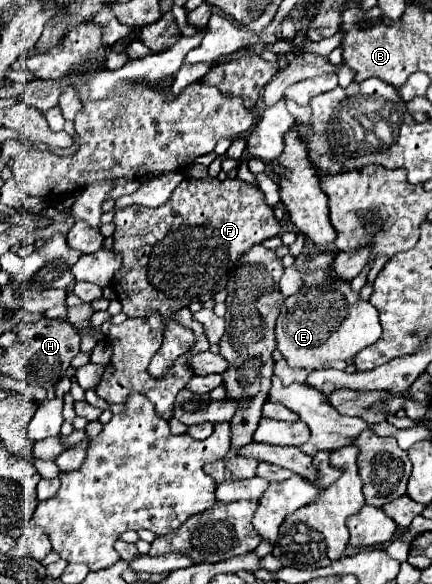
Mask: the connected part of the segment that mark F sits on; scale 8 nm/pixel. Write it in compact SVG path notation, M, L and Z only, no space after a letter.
M183 179L179 187L173 191L171 199L161 207L143 207L143 205L131 205L123 207L115 213L113 223L117 225L113 239L113 251L123 257L119 271L113 275L113 291L117 293L117 299L123 305L123 313L127 317L149 317L155 311L161 315L161 321L165 323L163 331L163 343L159 351L153 355L149 363L149 375L159 379L169 373L175 359L187 353L195 345L195 333L179 323L173 321L173 313L177 313L183 307L189 307L193 299L197 301L209 301L217 291L227 287L229 273L239 261L247 249L253 245L263 243L269 237L275 237L281 231L279 221L273 215L273 209L265 203L265 195L259 187L249 185L239 179Z

